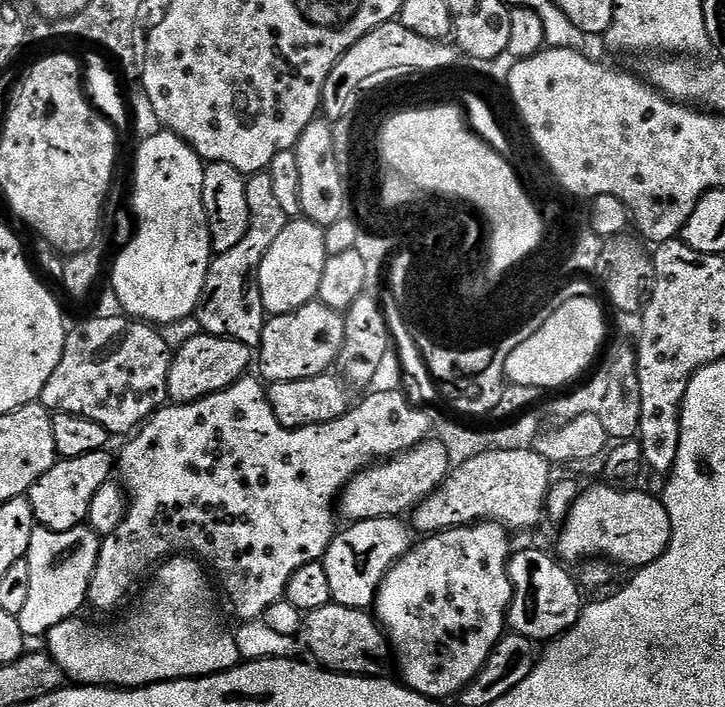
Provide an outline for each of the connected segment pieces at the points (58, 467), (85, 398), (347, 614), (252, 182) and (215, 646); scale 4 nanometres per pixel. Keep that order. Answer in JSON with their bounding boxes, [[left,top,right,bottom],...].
[[26,451,114,532],[39,314,174,437],[302,602,390,677],[194,172,290,349],[46,554,241,688]]

